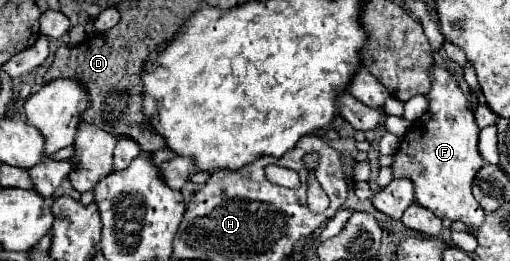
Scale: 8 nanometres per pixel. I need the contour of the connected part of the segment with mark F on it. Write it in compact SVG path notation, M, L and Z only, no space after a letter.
M440 65L430 69L432 87L426 93L428 109L412 123L404 135L400 149L394 153L390 165L394 179L410 179L414 185L414 203L432 211L440 219L462 221L472 227L484 223L484 213L472 195L472 181L484 159L478 153L478 125L466 95L454 81L454 77Z

